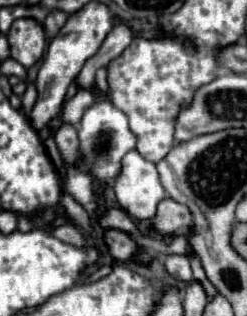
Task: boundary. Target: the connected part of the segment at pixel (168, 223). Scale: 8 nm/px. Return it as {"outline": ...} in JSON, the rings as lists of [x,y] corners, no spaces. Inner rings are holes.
{"outline":[[[163,199],[157,207],[157,215],[153,217],[153,231],[167,237],[179,229],[189,227],[191,215],[189,209],[173,199]]]}

